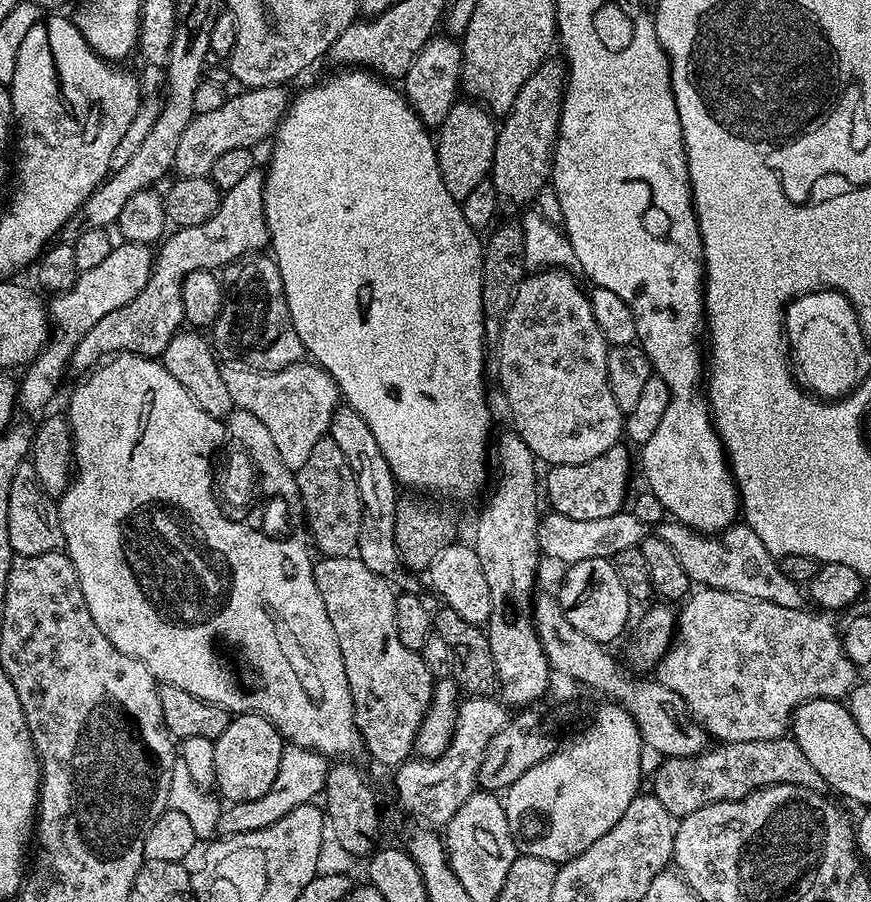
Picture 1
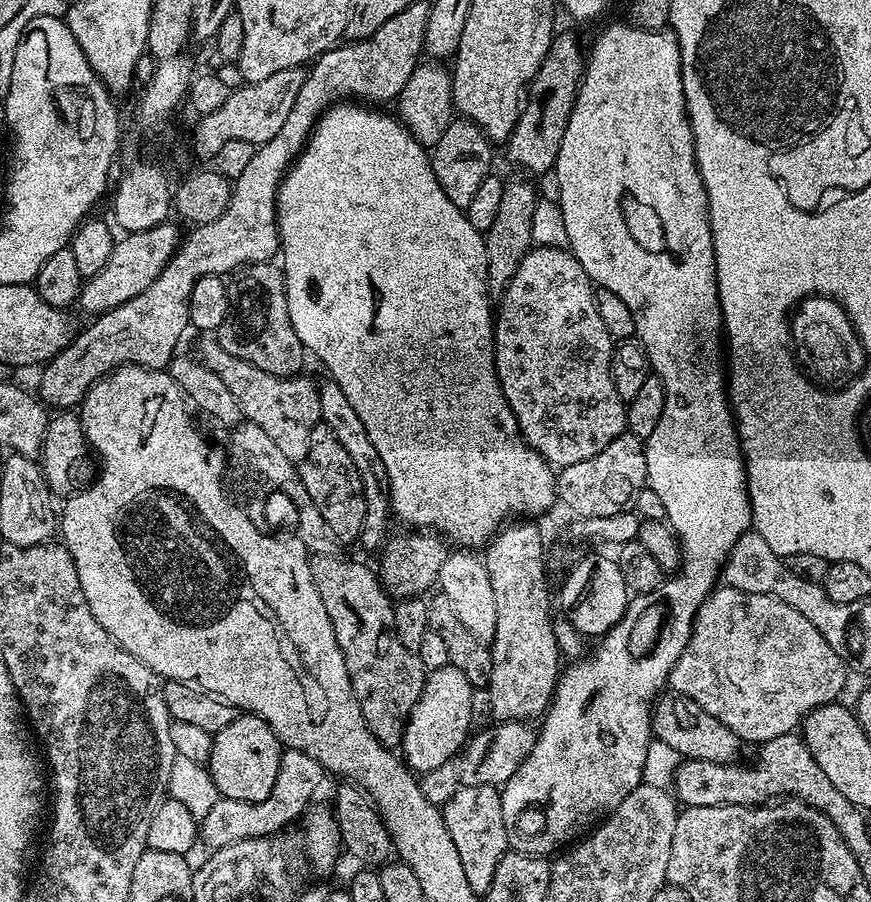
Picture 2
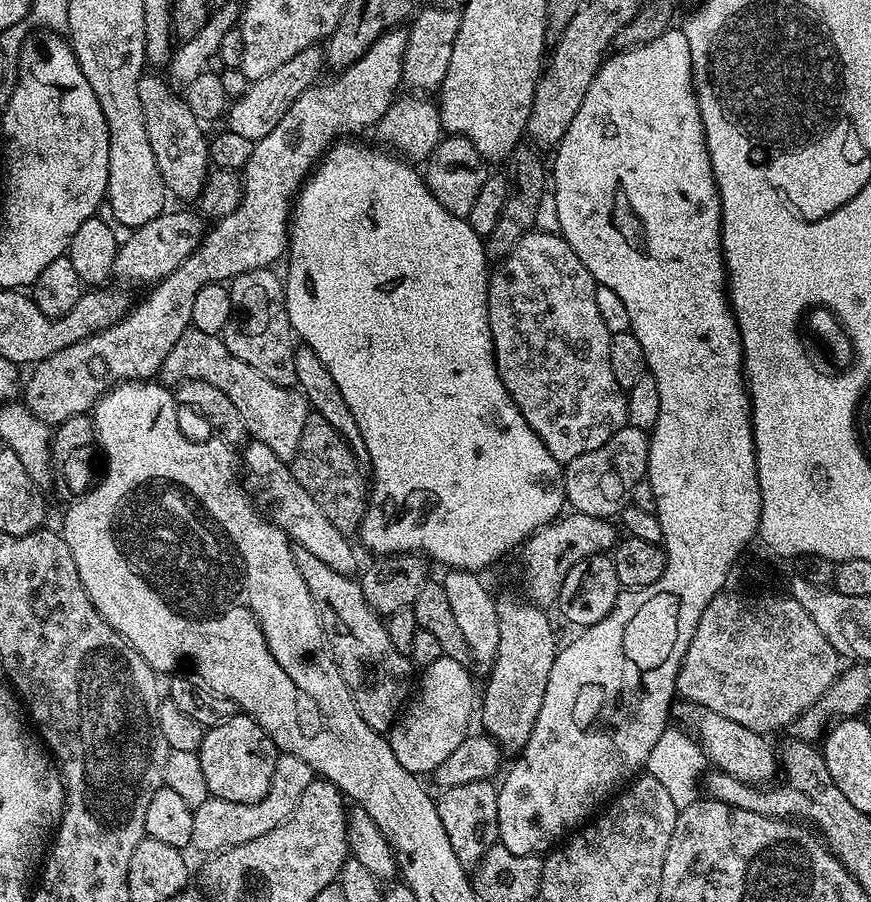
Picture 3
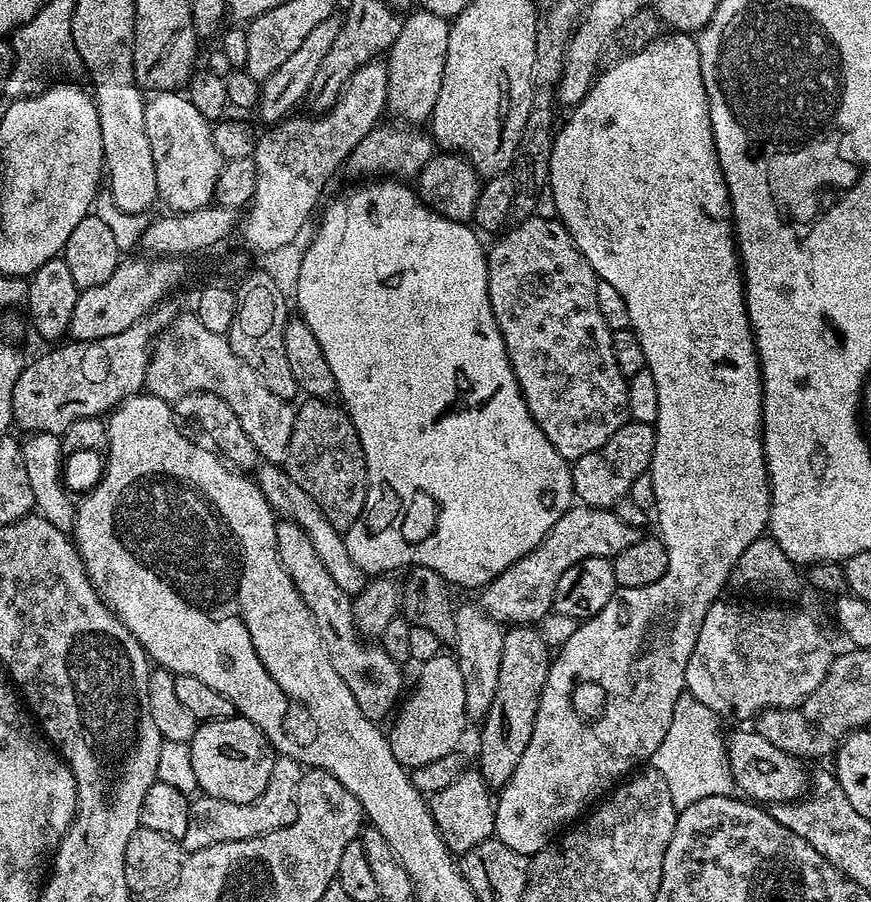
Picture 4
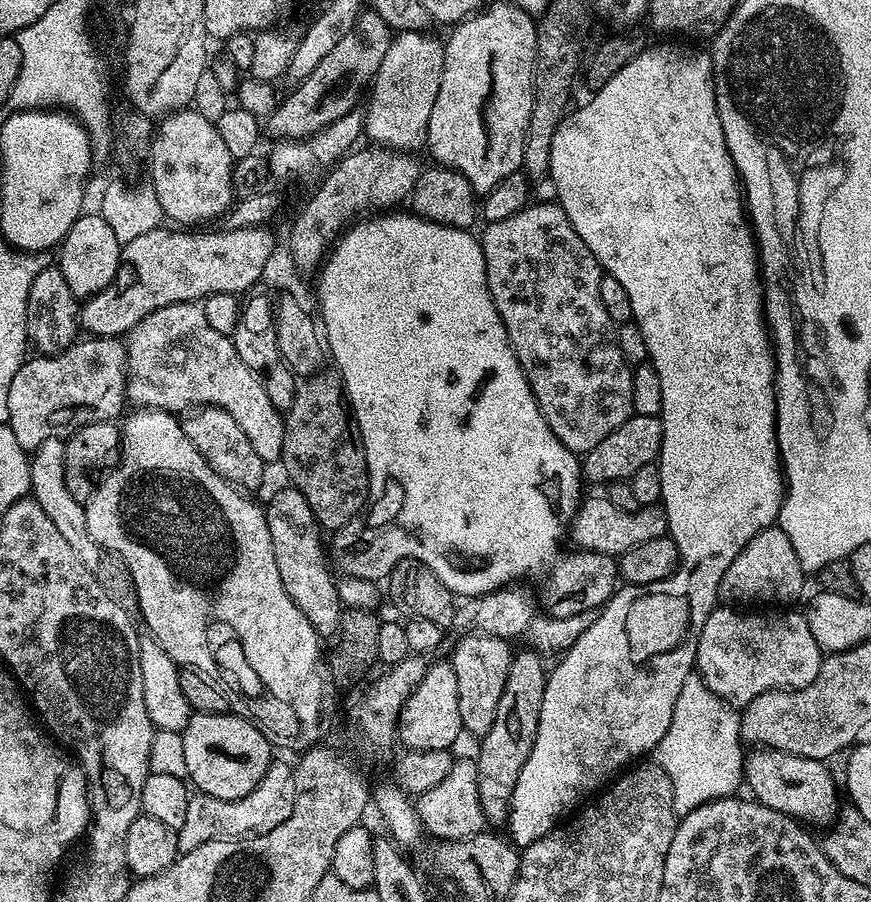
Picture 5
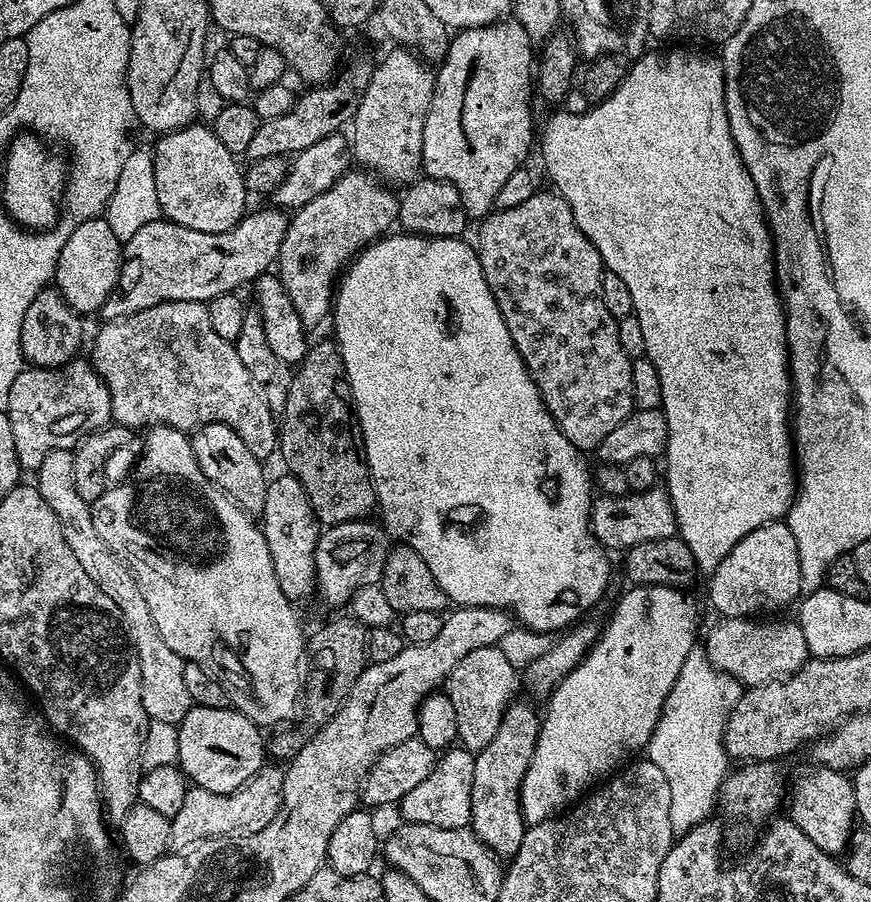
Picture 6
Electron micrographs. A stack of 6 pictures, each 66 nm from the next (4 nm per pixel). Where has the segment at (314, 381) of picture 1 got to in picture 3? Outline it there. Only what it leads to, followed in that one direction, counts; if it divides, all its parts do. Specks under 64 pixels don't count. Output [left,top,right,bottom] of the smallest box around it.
[158,327,310,462]

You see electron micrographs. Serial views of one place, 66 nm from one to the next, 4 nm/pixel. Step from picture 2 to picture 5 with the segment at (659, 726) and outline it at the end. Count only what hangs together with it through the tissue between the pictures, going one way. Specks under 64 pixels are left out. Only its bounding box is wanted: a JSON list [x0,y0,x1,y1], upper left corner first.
[743,746,842,825]

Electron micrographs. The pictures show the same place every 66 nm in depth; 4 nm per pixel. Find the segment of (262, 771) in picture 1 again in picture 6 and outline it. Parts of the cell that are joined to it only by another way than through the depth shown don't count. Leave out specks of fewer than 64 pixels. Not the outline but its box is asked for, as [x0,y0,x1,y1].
[178,706,266,794]

